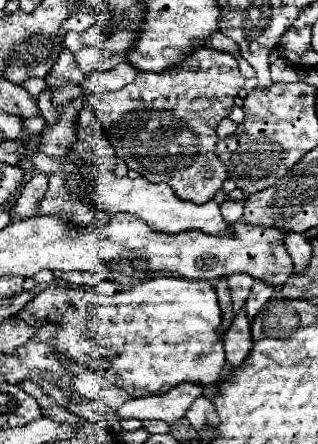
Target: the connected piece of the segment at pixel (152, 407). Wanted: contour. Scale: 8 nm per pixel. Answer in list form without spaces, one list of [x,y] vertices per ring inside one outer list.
[[[186,381],[174,389],[170,389],[166,395],[148,395],[126,401],[120,411],[116,413],[118,419],[162,419],[166,423],[174,423],[176,419],[182,419],[196,397],[202,395],[202,385],[196,381]]]

